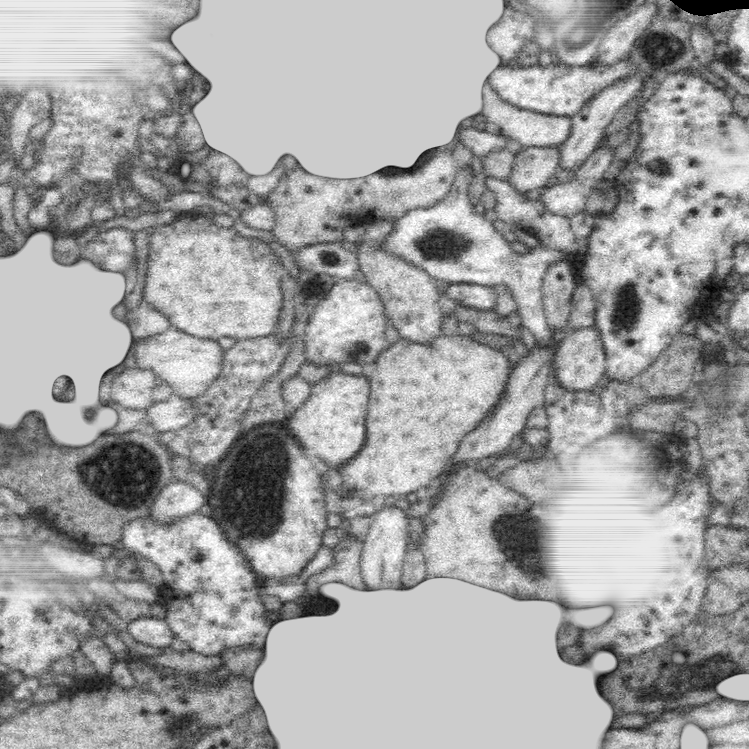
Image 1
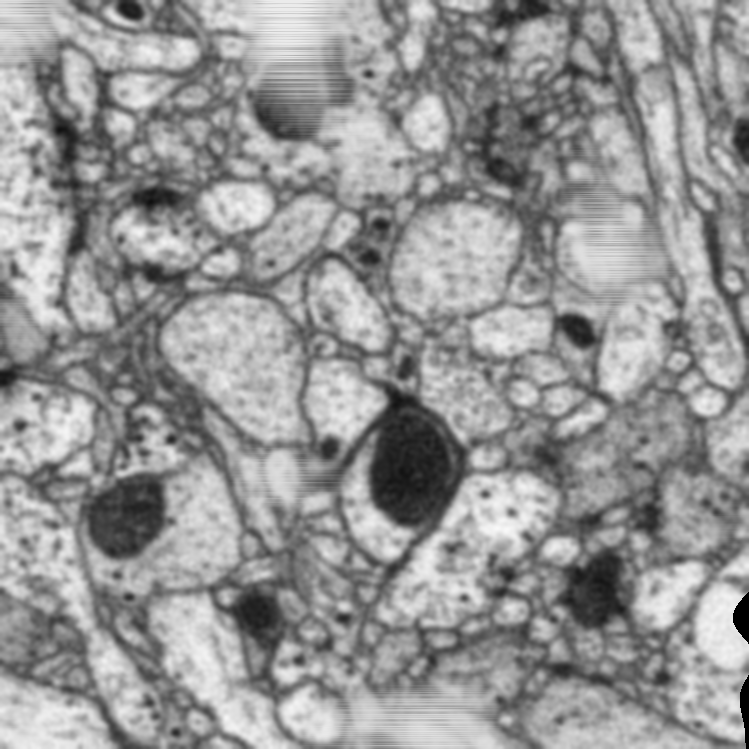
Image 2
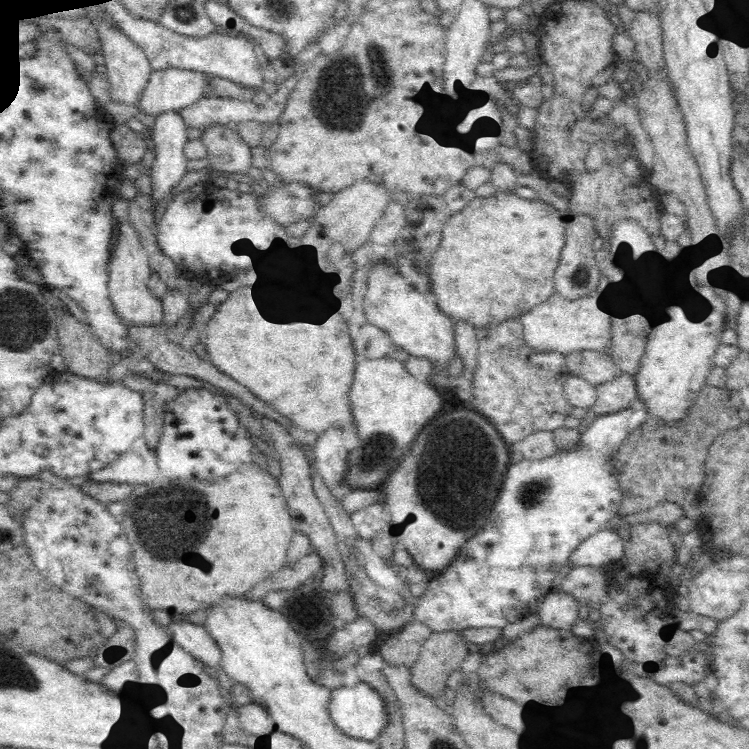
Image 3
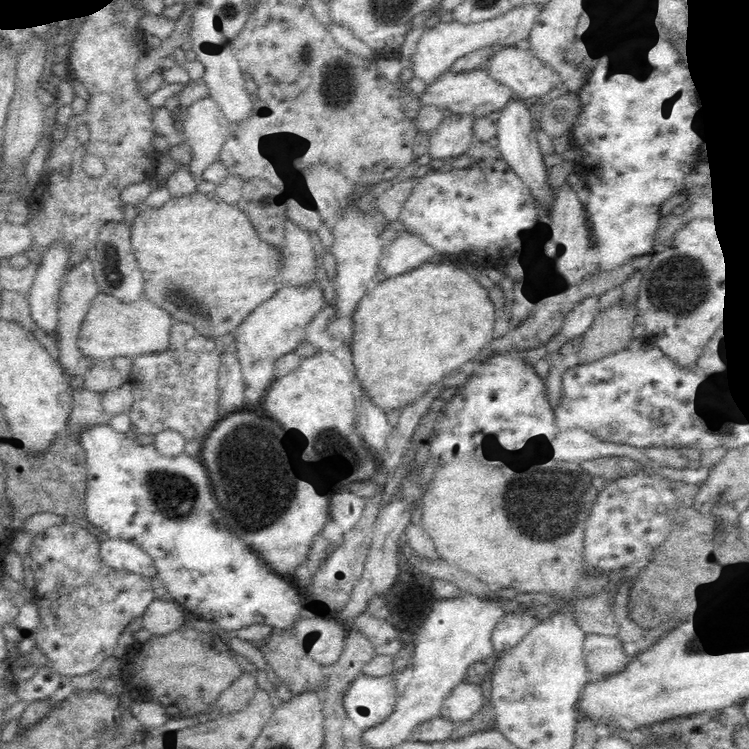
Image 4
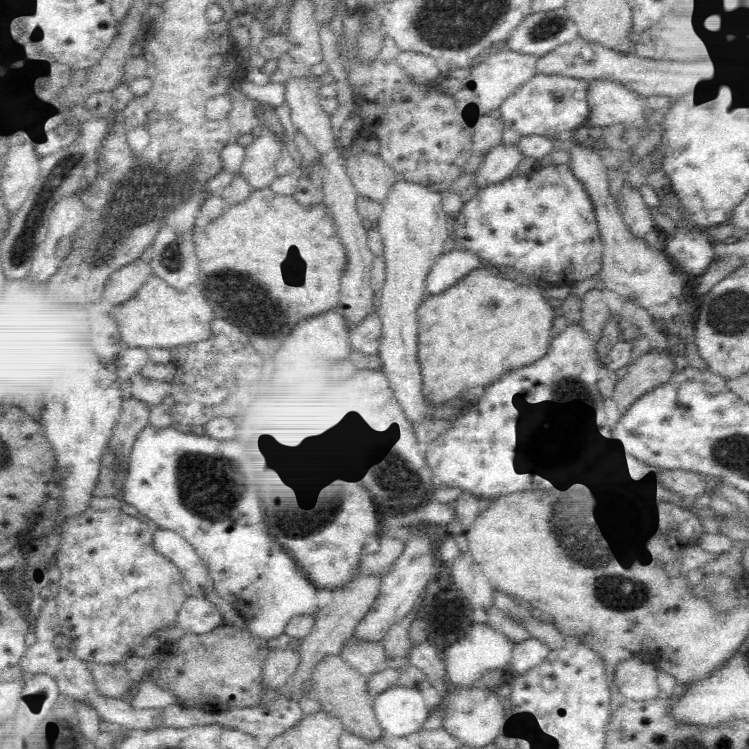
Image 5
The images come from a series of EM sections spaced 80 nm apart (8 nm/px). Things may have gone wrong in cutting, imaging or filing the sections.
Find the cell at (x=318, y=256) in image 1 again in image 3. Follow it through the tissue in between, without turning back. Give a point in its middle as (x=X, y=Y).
(x=388, y=226)

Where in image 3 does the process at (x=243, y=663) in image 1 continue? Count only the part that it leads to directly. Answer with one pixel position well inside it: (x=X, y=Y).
(x=442, y=653)

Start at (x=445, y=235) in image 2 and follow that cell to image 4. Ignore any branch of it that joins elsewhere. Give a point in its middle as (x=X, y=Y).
(x=197, y=244)

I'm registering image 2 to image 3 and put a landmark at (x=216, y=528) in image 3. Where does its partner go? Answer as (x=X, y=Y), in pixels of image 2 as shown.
(x=165, y=529)

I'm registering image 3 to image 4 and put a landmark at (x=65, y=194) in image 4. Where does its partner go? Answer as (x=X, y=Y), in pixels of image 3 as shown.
(x=623, y=184)

